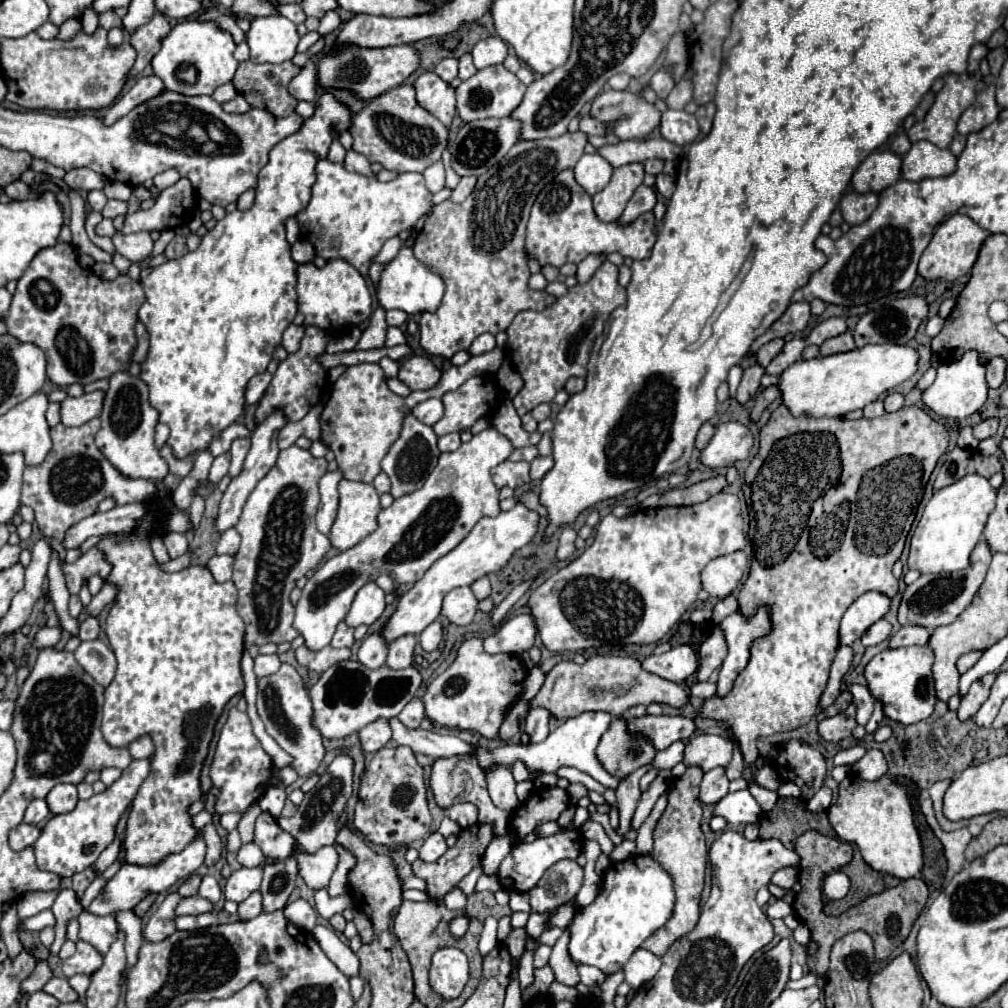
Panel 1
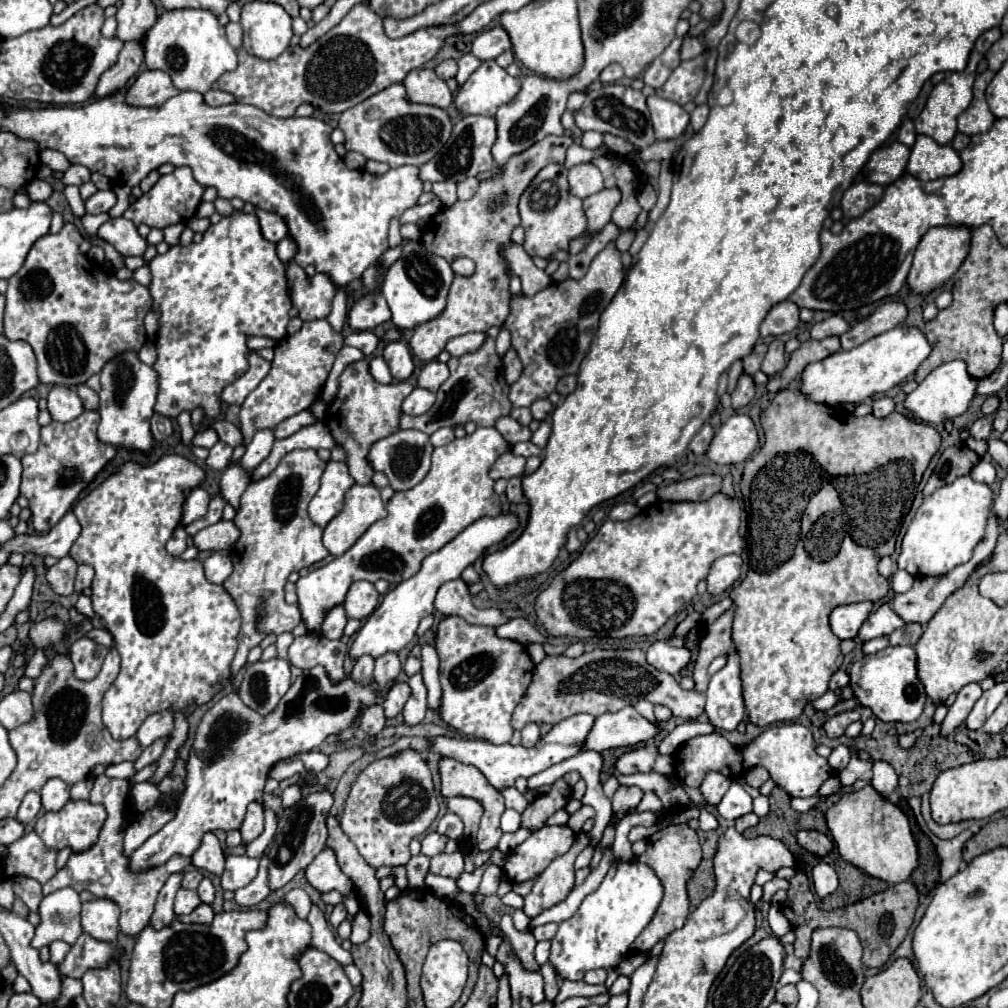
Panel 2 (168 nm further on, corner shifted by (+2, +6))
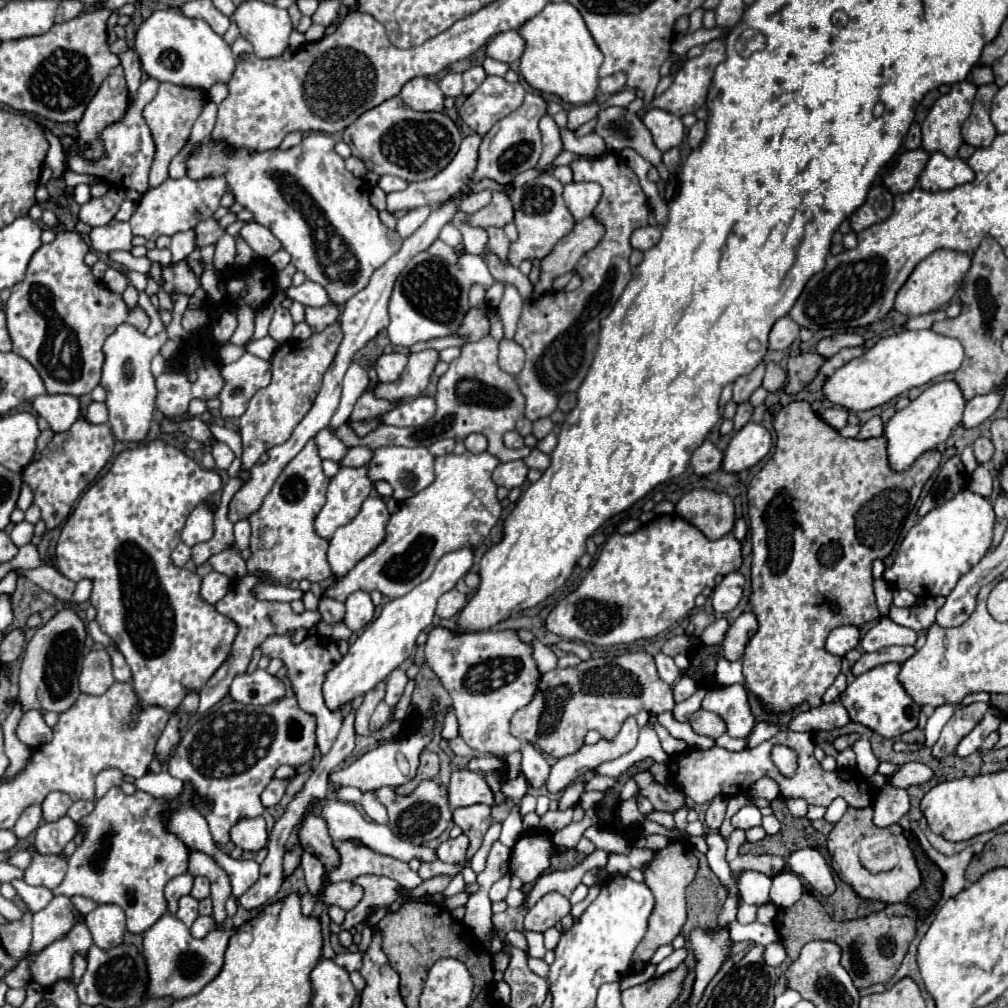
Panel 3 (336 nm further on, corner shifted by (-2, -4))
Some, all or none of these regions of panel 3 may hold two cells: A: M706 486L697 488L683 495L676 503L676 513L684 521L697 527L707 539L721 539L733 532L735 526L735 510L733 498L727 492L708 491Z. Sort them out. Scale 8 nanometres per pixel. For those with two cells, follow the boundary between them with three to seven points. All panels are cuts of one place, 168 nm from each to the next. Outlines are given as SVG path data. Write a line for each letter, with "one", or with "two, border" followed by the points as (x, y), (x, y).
A: one

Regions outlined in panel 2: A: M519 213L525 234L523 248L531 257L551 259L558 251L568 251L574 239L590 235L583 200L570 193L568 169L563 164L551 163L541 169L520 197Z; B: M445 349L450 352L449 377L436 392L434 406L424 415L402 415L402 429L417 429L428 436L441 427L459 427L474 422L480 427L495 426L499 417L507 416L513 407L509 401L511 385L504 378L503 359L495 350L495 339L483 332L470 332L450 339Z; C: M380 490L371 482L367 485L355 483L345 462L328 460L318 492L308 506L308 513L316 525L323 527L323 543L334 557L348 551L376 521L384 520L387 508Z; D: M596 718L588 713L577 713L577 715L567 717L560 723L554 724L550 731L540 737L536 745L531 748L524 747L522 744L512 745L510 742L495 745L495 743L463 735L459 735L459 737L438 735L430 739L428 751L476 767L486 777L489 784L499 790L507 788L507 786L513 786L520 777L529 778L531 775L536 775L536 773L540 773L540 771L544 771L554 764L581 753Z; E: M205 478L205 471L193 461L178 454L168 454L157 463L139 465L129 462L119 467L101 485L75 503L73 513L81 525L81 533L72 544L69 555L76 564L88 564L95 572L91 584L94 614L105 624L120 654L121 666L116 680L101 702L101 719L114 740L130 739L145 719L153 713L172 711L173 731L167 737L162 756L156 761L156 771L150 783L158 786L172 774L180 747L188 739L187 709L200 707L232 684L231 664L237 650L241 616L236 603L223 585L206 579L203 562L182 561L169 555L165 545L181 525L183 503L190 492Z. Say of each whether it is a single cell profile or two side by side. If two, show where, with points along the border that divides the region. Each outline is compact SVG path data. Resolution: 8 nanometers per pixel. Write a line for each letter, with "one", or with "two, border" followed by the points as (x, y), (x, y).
A: one
B: two, border (487, 336), (478, 348), (460, 356), (451, 357)
C: two, border (354, 482), (344, 493), (341, 509), (325, 527)
D: one
E: one

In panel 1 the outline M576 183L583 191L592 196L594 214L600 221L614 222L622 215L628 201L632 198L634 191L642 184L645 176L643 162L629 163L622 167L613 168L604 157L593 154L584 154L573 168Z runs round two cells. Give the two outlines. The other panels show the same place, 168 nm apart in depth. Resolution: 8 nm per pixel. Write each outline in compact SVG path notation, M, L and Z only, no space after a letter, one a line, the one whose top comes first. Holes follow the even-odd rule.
M595 152L582 155L574 166L573 172L576 183L582 187L582 190L594 196L608 185L614 168L604 157Z
M643 162L614 168L608 185L592 196L596 217L606 223L617 221L634 191L642 184L644 176Z

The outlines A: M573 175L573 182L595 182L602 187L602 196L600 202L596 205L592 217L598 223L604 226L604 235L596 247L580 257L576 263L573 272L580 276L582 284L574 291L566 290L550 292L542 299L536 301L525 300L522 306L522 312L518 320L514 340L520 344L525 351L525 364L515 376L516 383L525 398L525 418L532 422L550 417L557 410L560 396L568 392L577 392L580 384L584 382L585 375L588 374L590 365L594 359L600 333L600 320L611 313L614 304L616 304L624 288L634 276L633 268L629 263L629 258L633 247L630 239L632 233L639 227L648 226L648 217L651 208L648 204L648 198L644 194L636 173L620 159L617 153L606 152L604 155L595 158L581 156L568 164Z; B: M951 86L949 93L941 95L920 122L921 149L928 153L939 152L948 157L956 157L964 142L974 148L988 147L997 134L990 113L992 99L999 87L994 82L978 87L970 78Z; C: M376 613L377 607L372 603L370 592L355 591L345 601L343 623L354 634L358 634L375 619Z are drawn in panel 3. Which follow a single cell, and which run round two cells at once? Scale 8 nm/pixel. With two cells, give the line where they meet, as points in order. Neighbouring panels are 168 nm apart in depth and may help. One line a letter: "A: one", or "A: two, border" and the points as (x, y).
A: one
B: two, border (978, 87), (973, 96), (970, 114), (960, 127), (961, 136), (965, 141)
C: one

